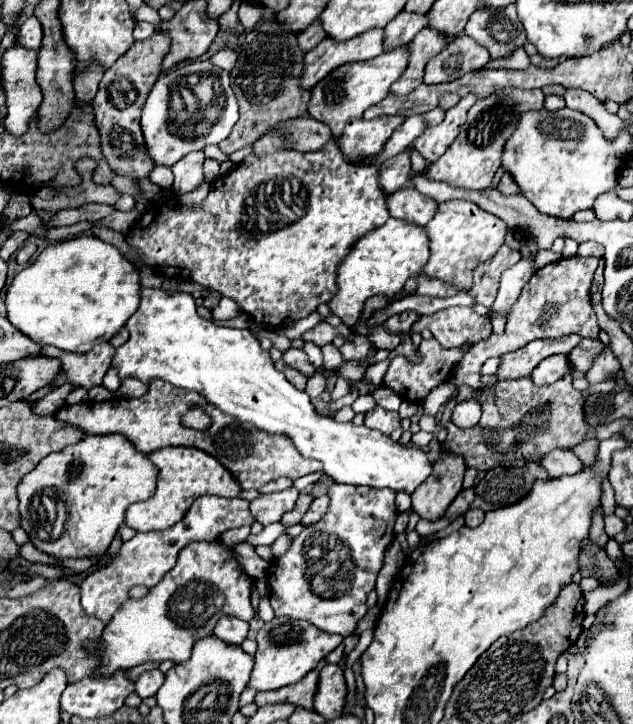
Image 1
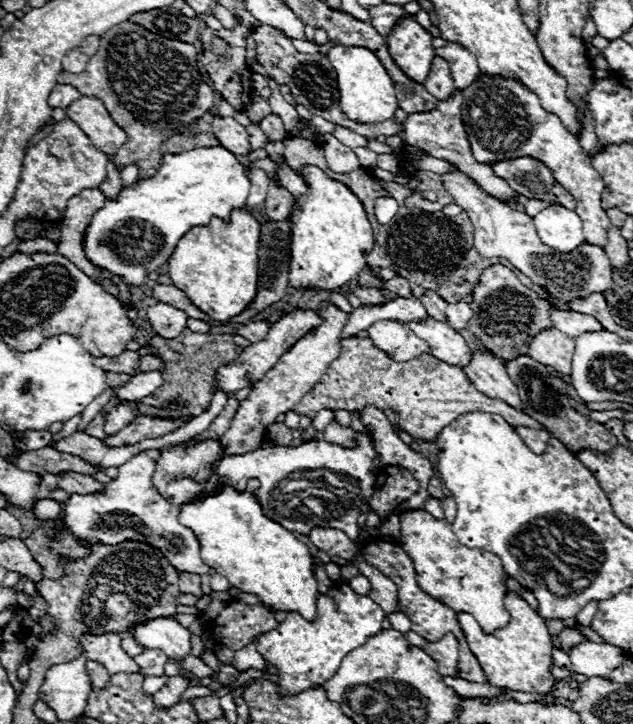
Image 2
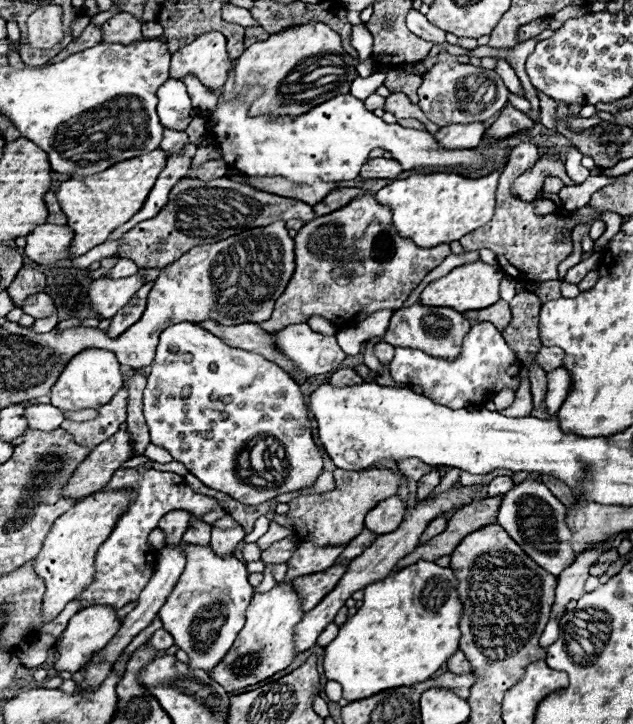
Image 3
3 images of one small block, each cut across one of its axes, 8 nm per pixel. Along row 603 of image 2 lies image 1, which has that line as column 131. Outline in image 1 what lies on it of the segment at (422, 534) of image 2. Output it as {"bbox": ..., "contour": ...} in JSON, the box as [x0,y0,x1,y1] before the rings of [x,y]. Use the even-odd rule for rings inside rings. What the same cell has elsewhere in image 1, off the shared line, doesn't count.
{"bbox":[18,434,158,558],"contour":[[[102,434],[102,436],[84,436],[80,442],[48,454],[44,460],[40,460],[40,464],[22,478],[20,486],[18,486],[18,498],[20,498],[20,514],[22,514],[22,528],[30,534],[30,542],[42,550],[42,552],[50,552],[54,556],[60,558],[88,558],[88,556],[96,556],[96,554],[104,554],[106,548],[110,546],[116,530],[120,528],[120,524],[124,522],[124,514],[126,508],[132,502],[140,502],[140,500],[148,500],[154,490],[156,490],[156,480],[158,480],[158,472],[156,466],[152,462],[148,462],[148,454],[144,452],[136,452],[136,448],[132,448],[132,442],[122,436],[122,434]],[[44,488],[56,488],[58,496],[66,502],[66,510],[68,510],[68,520],[64,526],[64,534],[58,540],[40,540],[36,536],[34,524],[30,520],[30,502],[34,498],[36,492],[44,490]]]}

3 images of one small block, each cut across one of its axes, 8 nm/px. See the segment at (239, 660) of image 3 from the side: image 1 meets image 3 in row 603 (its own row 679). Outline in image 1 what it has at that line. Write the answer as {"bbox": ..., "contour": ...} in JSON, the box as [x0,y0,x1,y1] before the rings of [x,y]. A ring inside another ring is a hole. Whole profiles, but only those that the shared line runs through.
{"bbox":[248,618,342,692],"contour":[[[272,618],[258,632],[258,650],[254,656],[254,670],[248,686],[256,688],[258,692],[264,692],[294,684],[300,678],[304,678],[310,670],[314,670],[316,664],[324,656],[328,656],[338,644],[342,644],[342,636],[320,632],[312,624],[306,624],[304,620]]]}

